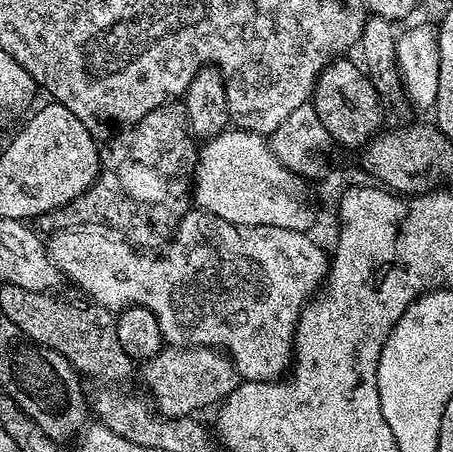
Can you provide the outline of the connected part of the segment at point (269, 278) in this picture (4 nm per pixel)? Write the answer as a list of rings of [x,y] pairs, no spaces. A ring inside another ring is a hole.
[[[190,210],[179,221],[178,232],[162,254],[140,250],[104,224],[56,232],[50,237],[49,251],[60,273],[80,284],[96,304],[116,314],[125,308],[149,310],[157,318],[168,345],[222,350],[229,354],[244,381],[273,381],[282,379],[292,367],[299,313],[327,279],[328,253],[323,253],[322,246],[309,237],[307,232],[285,230],[281,226],[239,228],[211,212]]]

